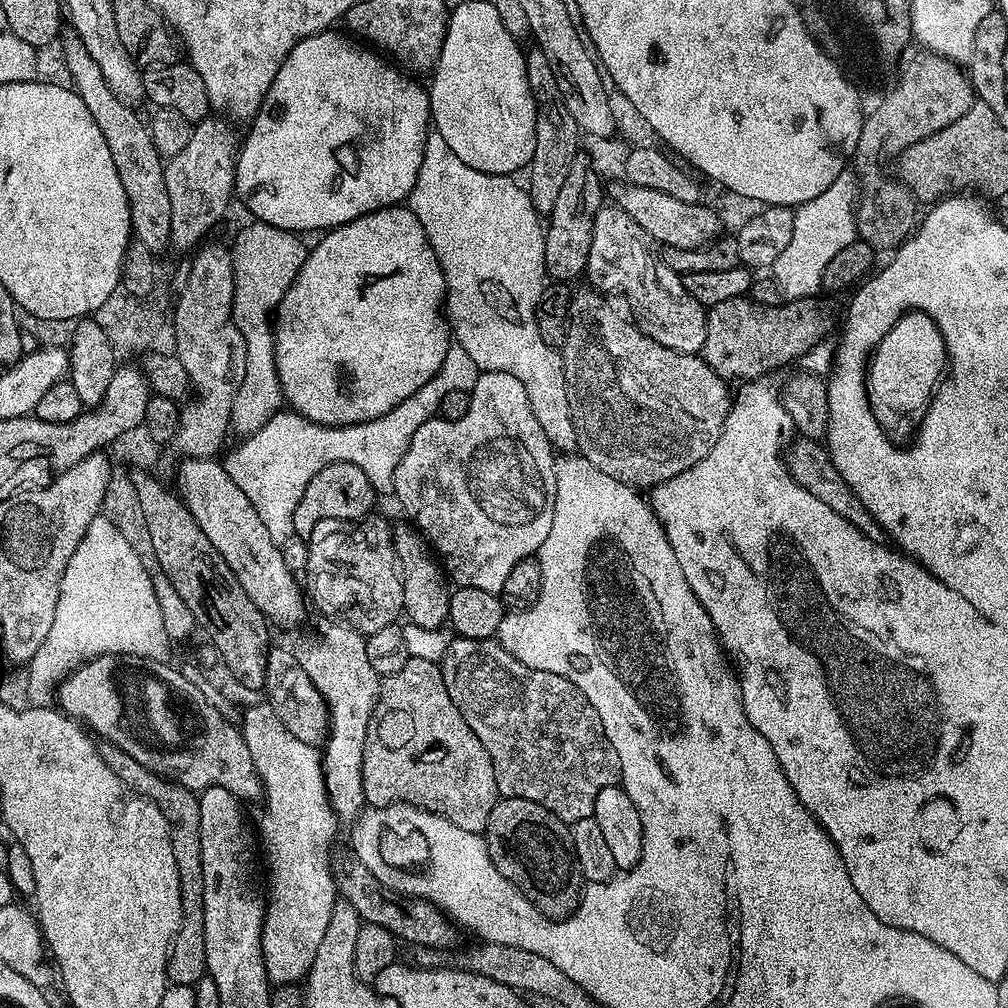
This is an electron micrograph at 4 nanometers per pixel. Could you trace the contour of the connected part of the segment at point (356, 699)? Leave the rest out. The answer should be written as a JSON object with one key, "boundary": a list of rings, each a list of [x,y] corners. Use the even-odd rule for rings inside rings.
{"boundary":[[[324,622],[317,636],[295,645],[296,658],[328,707],[328,734],[322,744],[322,763],[328,800],[341,821],[359,817],[366,807],[362,786],[362,750],[382,677],[366,658],[366,640],[343,622]]]}

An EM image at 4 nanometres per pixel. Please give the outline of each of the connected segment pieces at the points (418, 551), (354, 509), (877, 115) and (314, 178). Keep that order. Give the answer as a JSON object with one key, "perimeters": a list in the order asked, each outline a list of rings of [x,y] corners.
{"perimeters":[[[[403,523],[392,528],[392,545],[400,566],[400,578],[404,581],[404,612],[420,628],[445,627],[450,606],[450,584],[446,573],[420,529],[411,523]]],[[[338,462],[326,466],[322,470],[318,470],[318,474],[314,474],[314,478],[310,478],[310,482],[304,488],[302,498],[298,498],[298,506],[294,506],[292,515],[294,533],[297,537],[311,537],[321,527],[319,524],[323,520],[359,522],[373,511],[372,503],[375,500],[378,500],[378,494],[370,486],[370,478],[366,478],[366,474],[357,464]]],[[[909,50],[898,65],[896,81],[888,93],[864,118],[862,134],[858,138],[854,168],[858,173],[858,203],[856,205],[856,234],[875,250],[895,250],[916,231],[918,201],[906,185],[899,182],[880,184],[876,177],[876,160],[899,157],[914,142],[922,142],[930,134],[958,122],[974,103],[972,81],[965,69],[952,60],[927,50]]],[[[336,31],[319,32],[310,38],[302,38],[302,42],[298,42],[298,46],[294,46],[290,54],[286,54],[286,62],[282,62],[282,70],[274,74],[274,82],[265,94],[262,106],[247,125],[248,137],[245,140],[243,137],[236,153],[235,195],[256,215],[253,217],[259,223],[269,224],[278,230],[297,234],[323,233],[327,229],[337,228],[346,222],[354,222],[354,218],[362,218],[366,214],[376,212],[379,208],[403,205],[408,195],[414,190],[414,182],[418,182],[418,170],[422,167],[422,150],[426,150],[426,138],[430,131],[430,105],[425,85],[415,84],[412,81],[415,79],[411,75],[393,66],[383,55],[377,54],[359,39],[343,31],[342,33]]]]}

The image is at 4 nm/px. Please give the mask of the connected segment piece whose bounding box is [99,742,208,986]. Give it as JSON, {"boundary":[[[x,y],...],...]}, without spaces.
{"boundary":[[[104,742],[99,745],[100,756],[120,775],[120,781],[131,788],[133,793],[152,800],[168,823],[170,842],[174,846],[174,866],[178,866],[180,893],[182,894],[182,910],[184,918],[180,928],[172,940],[172,949],[168,952],[168,979],[174,984],[197,984],[207,973],[206,938],[204,937],[204,883],[202,882],[202,842],[200,841],[200,798],[190,788],[175,784],[173,780],[165,780],[114,745]]]}

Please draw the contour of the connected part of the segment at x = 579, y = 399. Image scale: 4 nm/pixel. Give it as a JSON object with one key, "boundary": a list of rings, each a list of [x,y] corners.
{"boundary":[[[577,291],[573,295],[568,315],[568,333],[562,349],[564,369],[566,370],[566,394],[570,402],[570,418],[572,419],[572,429],[576,435],[576,448],[579,455],[594,462],[594,466],[598,466],[598,470],[602,470],[602,474],[610,474],[610,478],[618,478],[618,482],[631,484],[637,489],[648,490],[682,474],[682,470],[690,470],[690,466],[702,462],[702,458],[706,458],[706,454],[710,454],[718,434],[724,429],[726,414],[730,407],[730,392],[728,396],[730,384],[705,362],[703,355],[695,352],[670,350],[666,346],[654,342],[654,338],[647,336],[631,319],[629,319],[630,321],[623,320],[610,305],[604,304],[603,298],[605,299],[605,297],[599,291],[587,291]]]}

